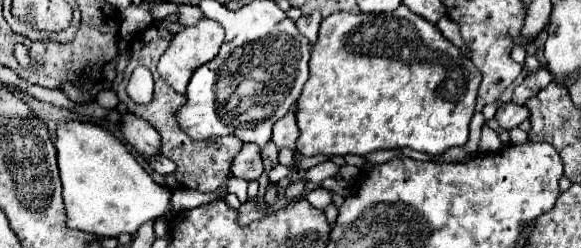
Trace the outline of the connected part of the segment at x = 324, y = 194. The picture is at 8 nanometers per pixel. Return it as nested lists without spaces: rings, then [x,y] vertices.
[[[322,187],[311,191],[306,199],[312,206],[319,210],[324,210],[326,206],[333,203],[331,193]]]

